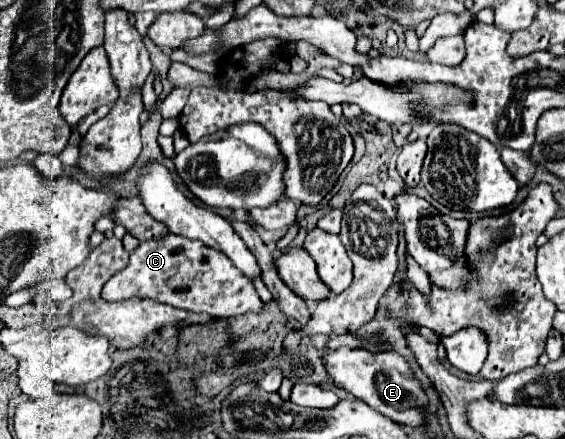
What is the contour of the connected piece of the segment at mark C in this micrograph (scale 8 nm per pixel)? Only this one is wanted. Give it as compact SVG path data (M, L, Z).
M170 233L162 239L140 243L138 249L130 253L128 267L102 287L102 299L106 301L130 297L150 297L178 309L210 315L214 319L238 317L248 311L258 313L264 305L252 281L242 275L242 271L238 271L234 263L222 255L222 251L214 251L204 243L182 239Z

